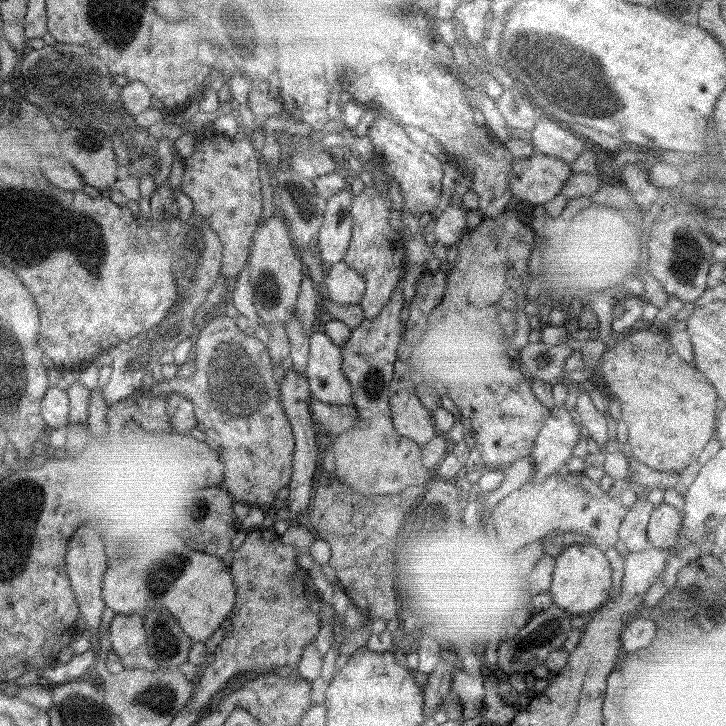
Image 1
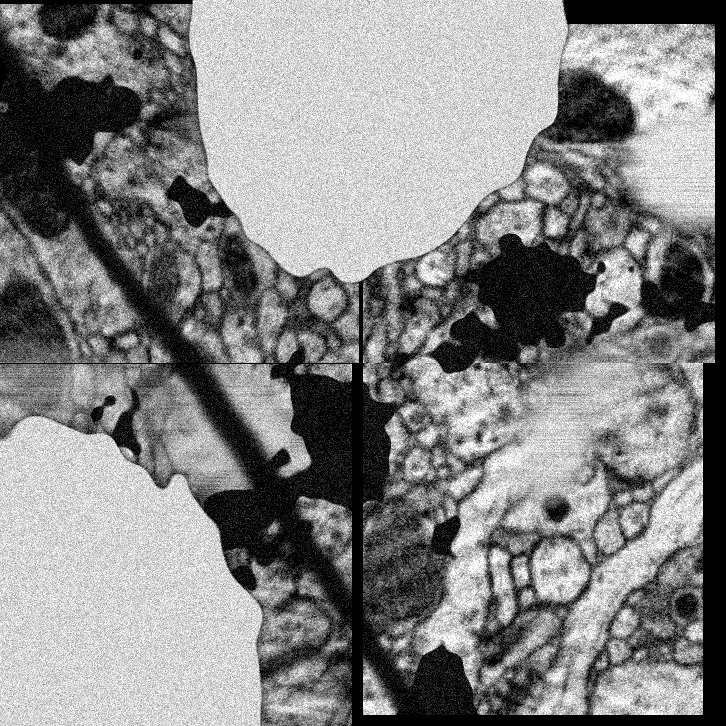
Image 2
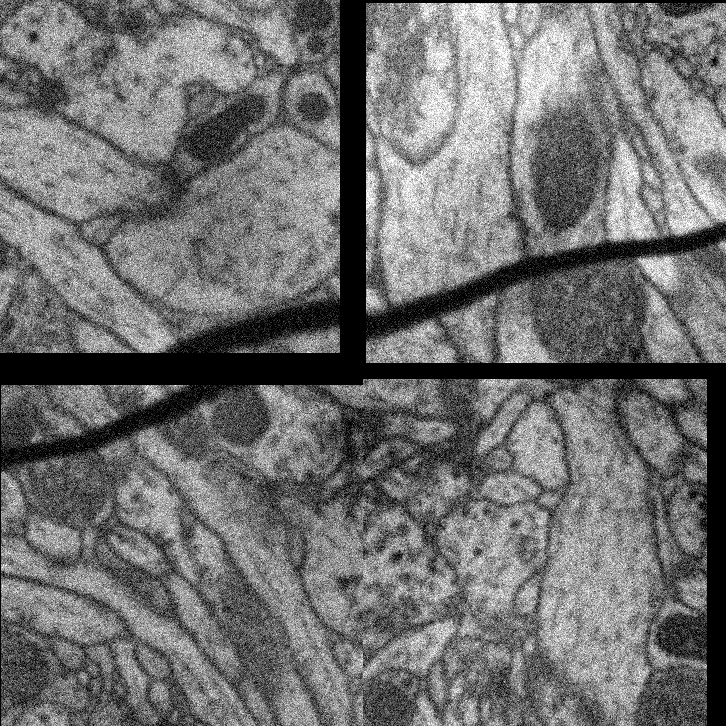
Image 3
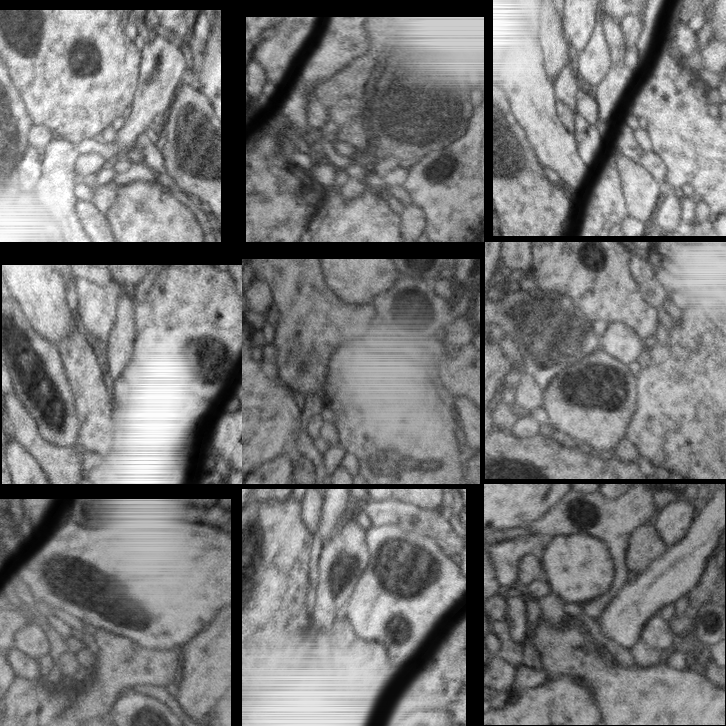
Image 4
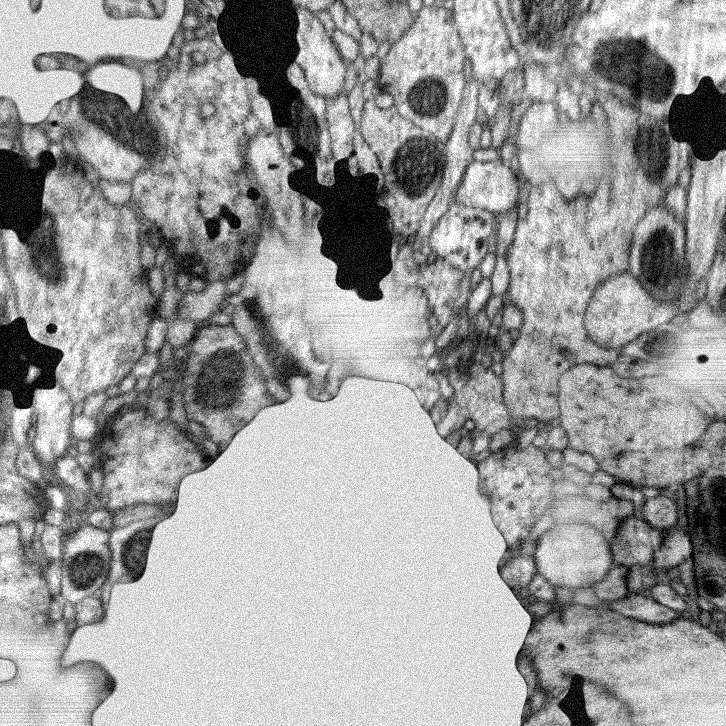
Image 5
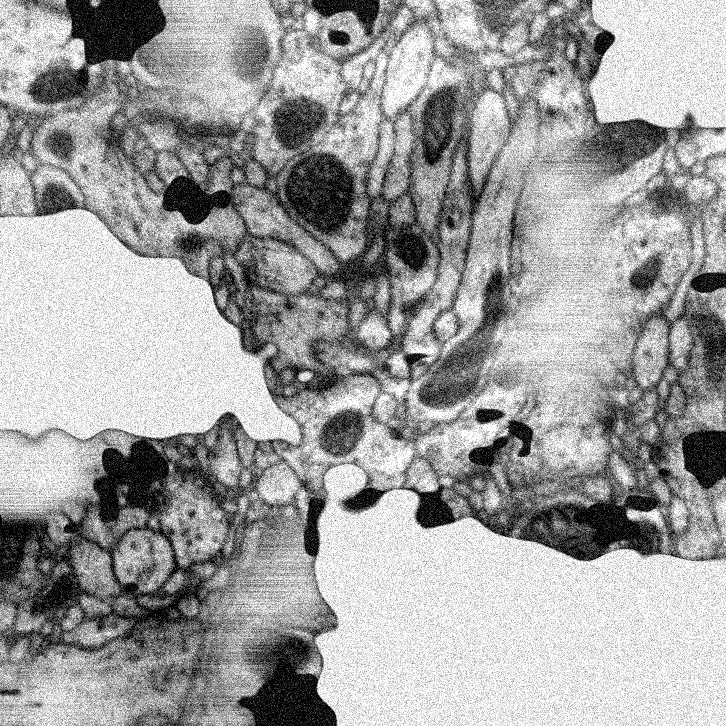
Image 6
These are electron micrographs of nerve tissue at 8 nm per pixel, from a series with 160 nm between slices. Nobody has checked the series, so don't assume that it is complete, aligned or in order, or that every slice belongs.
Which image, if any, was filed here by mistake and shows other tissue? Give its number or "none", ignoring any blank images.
3

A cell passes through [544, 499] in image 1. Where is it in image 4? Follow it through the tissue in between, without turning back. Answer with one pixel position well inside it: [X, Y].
[609, 519]

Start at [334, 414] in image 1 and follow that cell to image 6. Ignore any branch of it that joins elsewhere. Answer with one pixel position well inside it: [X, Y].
[440, 394]

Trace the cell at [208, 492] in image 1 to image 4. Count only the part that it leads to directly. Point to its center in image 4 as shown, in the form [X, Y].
[412, 519]

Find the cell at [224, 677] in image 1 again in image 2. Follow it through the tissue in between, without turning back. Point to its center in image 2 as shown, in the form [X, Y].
[275, 625]

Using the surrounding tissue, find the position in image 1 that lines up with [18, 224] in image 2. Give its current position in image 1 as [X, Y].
[4, 258]

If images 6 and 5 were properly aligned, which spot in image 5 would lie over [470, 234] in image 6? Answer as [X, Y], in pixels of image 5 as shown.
[292, 226]

